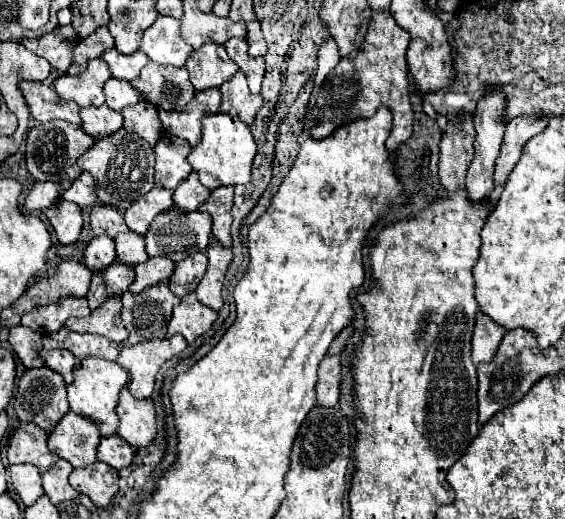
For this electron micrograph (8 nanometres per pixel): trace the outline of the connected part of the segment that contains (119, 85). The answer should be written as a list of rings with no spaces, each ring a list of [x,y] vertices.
[[[109,79],[105,83],[105,97],[107,97],[105,105],[109,109],[121,111],[127,105],[135,105],[141,95],[137,95],[137,91],[129,83],[119,81],[119,79]]]

